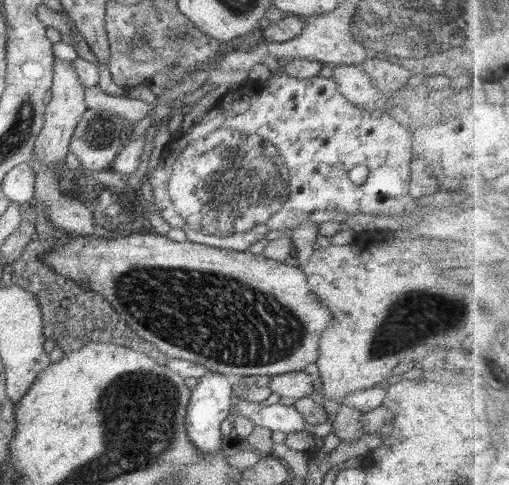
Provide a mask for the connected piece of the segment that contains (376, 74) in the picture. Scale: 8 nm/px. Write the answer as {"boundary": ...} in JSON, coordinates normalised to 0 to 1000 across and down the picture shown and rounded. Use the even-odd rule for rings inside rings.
{"boundary":[[[749,120],[721,122],[709,138],[766,208],[768,196],[800,175],[800,165],[809,157],[807,146],[776,134],[774,128],[750,126]]]}

